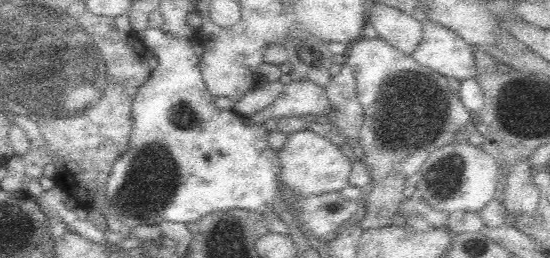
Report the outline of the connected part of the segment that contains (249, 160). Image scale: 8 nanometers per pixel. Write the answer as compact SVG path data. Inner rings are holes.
M146 28L138 35L147 48L155 51L158 64L133 98L131 150L115 161L109 173L104 196L109 210L133 228L141 224L159 225L163 220L189 224L205 212L227 208L247 208L269 216L287 210L287 202L292 206L291 200L285 200L285 194L291 196L290 192L283 192L281 188L283 173L279 152L269 145L272 128L267 130L265 123L255 123L249 117L229 109L220 110L215 105L214 96L203 82L200 56L192 49L194 38L167 36L156 28Z

